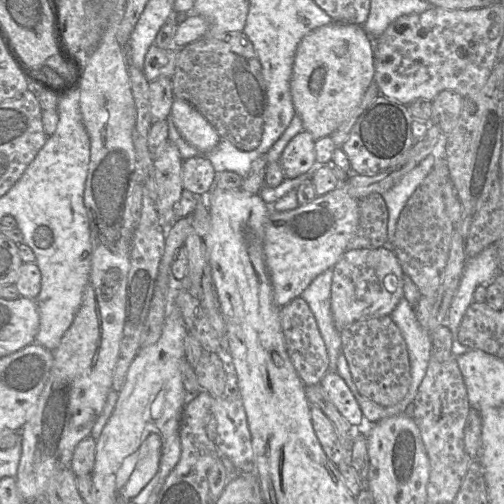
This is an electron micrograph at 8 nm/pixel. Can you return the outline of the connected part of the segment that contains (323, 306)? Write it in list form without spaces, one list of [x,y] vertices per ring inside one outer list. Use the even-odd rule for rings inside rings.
[[[329,268],[310,283],[301,298],[309,305],[325,342],[329,371],[336,371],[338,357],[342,354],[342,339],[331,311],[332,278],[333,268]]]

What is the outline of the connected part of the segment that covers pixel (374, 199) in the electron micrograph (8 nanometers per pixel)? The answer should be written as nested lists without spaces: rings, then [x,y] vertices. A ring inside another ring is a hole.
[[[372,193],[359,200],[359,222],[348,250],[376,249],[388,242],[388,208],[383,196]]]

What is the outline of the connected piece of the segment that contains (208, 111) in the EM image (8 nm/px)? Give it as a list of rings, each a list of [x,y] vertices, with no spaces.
[[[230,32],[223,39],[203,37],[178,49],[171,82],[174,97],[193,105],[214,127],[221,139],[228,140],[242,151],[252,151],[260,145],[268,107],[268,93],[261,63],[252,42],[244,32]]]

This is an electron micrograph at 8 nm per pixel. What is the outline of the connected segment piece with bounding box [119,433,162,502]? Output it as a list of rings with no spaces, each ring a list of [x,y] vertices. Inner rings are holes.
[[[150,433],[140,446],[137,464],[129,480],[119,492],[121,502],[129,502],[140,493],[156,474],[161,456],[159,435]]]

